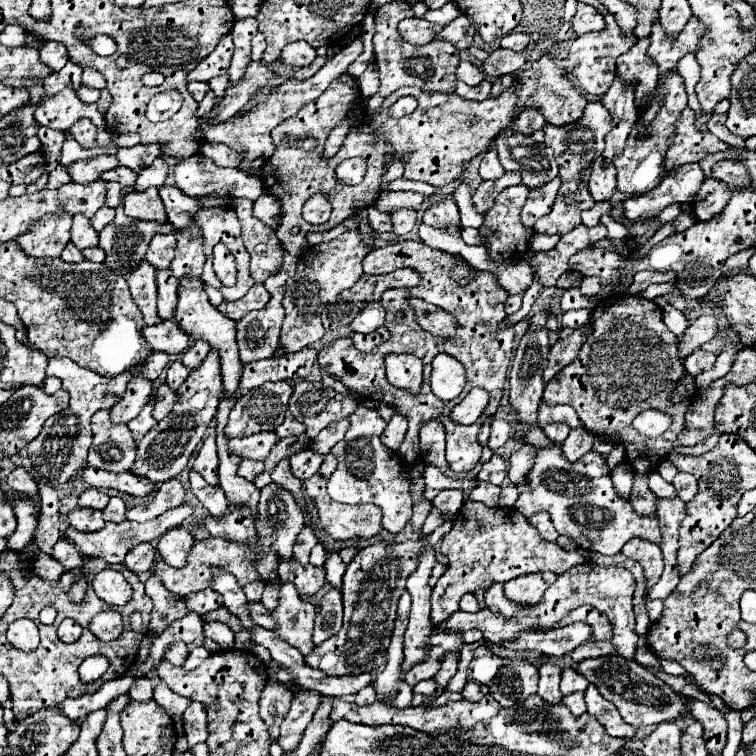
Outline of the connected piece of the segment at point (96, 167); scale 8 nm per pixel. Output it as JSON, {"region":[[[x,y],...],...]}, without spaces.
{"region":[[[96,156],[96,158],[90,158],[90,160],[80,160],[80,162],[70,164],[68,174],[70,174],[72,182],[88,184],[88,182],[98,180],[100,172],[112,170],[116,166],[118,166],[116,156]]]}

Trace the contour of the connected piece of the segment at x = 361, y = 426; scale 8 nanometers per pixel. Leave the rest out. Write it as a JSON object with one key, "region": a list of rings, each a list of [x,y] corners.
{"region":[[[358,406],[350,416],[352,424],[342,442],[332,448],[332,454],[338,460],[336,470],[328,480],[328,494],[336,502],[344,504],[376,504],[382,508],[382,526],[388,532],[400,532],[412,516],[412,498],[408,494],[408,482],[402,476],[402,462],[380,444],[380,434],[386,428],[386,420],[366,406]]]}

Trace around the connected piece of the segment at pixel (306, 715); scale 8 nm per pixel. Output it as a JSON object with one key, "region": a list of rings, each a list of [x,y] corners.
{"region":[[[304,690],[304,692],[298,692],[294,696],[292,708],[280,726],[282,734],[278,738],[278,744],[282,746],[284,752],[292,752],[296,748],[296,744],[300,744],[300,740],[304,736],[304,728],[310,724],[318,706],[320,706],[320,694],[318,692]]]}

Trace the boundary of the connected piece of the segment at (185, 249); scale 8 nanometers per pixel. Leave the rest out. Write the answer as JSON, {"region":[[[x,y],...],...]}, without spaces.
{"region":[[[182,232],[176,246],[176,256],[172,260],[170,270],[178,280],[182,278],[200,278],[202,266],[204,266],[204,252],[202,252],[202,238],[190,238],[186,232]]]}

